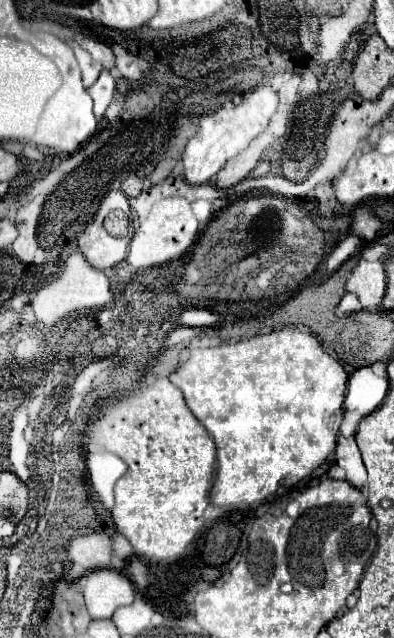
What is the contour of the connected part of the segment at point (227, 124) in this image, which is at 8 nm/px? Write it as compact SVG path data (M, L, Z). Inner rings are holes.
M269 78L261 80L261 84L257 84L257 88L253 88L253 92L239 94L233 100L225 102L213 114L205 114L199 118L199 130L187 142L183 158L181 158L185 182L209 184L227 160L231 160L241 150L245 150L249 146L249 142L267 128L269 118L277 110L277 94L271 90L271 86L267 82L269 82Z

